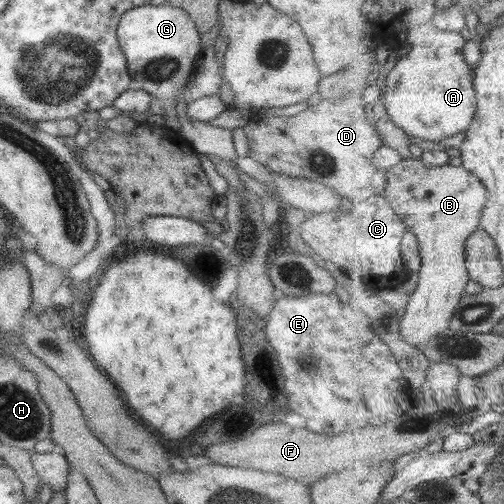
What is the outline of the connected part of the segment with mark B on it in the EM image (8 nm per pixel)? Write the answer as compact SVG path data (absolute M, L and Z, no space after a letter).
M405 158L387 170L377 189L419 241L422 257L419 281L401 315L403 339L417 347L451 327L451 318L471 279L466 266L467 241L481 227L489 190L474 172L463 166L447 164L431 168L421 159Z

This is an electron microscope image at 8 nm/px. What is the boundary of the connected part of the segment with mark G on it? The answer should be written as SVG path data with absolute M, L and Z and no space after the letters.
M145 3L126 10L120 16L116 39L125 57L129 78L137 82L137 88L150 94L164 110L163 126L178 133L180 124L174 102L194 70L196 56L203 43L203 37L197 32L194 22L180 8L169 4L151 6Z

